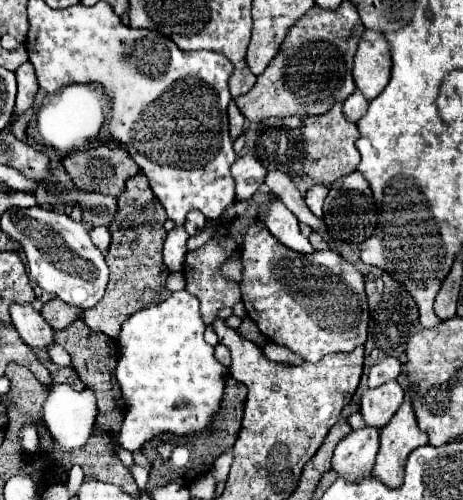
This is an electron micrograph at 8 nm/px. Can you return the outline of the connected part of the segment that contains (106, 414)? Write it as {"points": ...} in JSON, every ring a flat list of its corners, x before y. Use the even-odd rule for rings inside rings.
{"points":[[80,318,80,320,74,320,68,328,60,330,54,334,54,340,70,354,72,358,72,368,76,370,76,374,80,376,80,380,84,382,86,388,90,388,98,400,98,418,96,418,96,430,98,432,110,432,110,436,114,438,112,442,112,450,114,454,122,448,116,438,118,438,118,430,120,430,120,424,124,420,124,412,126,412,126,406,124,406,124,398,120,394,120,386,114,378,114,370,116,370,116,364,118,364,118,344,116,340,112,340,110,336,102,334,102,332,92,332,86,322]]}

